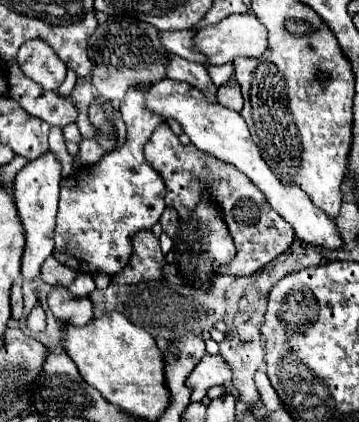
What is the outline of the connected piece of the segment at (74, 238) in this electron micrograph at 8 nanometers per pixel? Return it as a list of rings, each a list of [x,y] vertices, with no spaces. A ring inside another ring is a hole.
[[[149,87],[129,89],[119,109],[127,125],[125,145],[119,151],[107,153],[99,163],[85,165],[63,179],[53,255],[67,267],[77,263],[79,267],[71,267],[77,273],[119,273],[131,255],[131,235],[139,229],[151,229],[165,211],[163,179],[143,155],[143,145],[163,121],[159,115],[147,111],[147,89]]]

